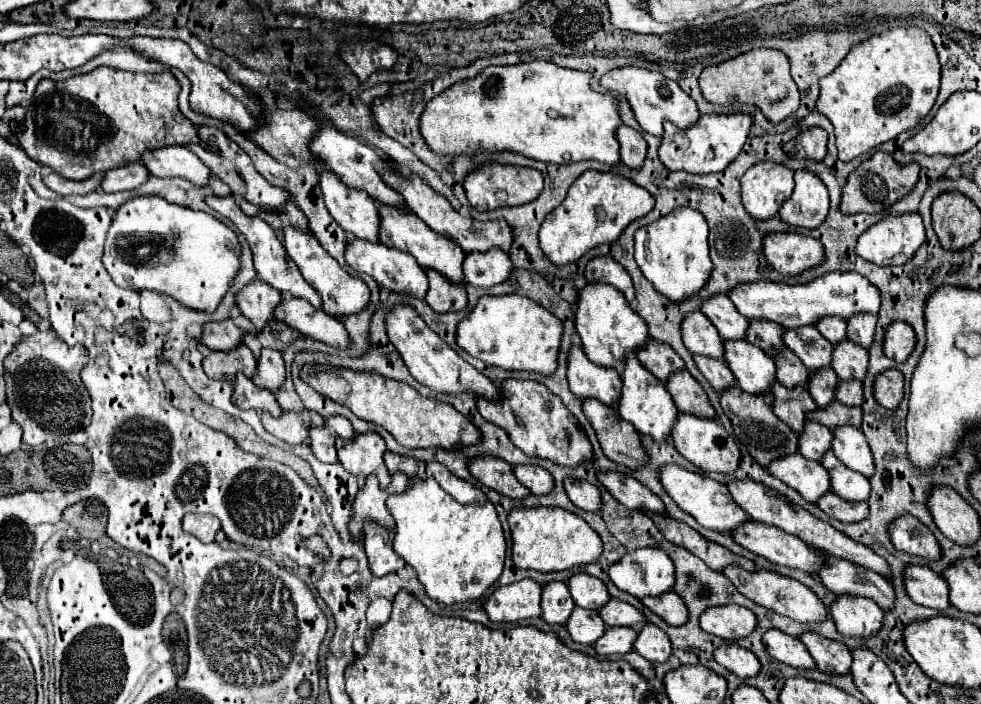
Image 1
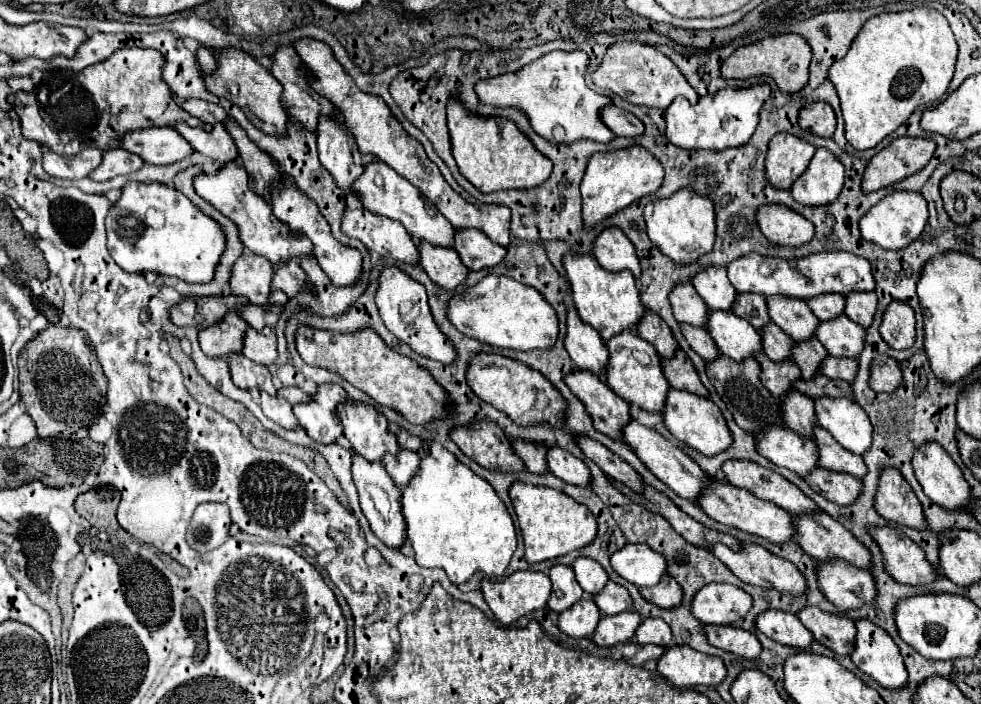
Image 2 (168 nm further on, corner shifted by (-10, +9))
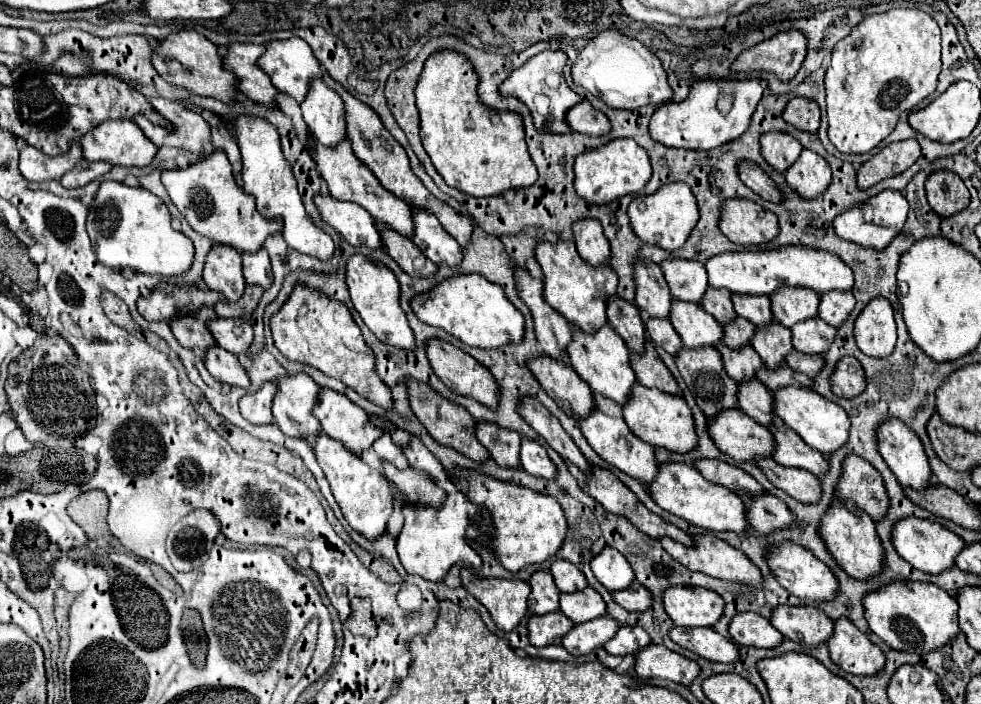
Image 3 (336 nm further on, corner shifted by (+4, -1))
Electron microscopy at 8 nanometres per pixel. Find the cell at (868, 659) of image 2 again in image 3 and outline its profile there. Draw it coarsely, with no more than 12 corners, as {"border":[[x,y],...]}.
{"border":[[844,616],[826,646],[844,672],[882,672],[884,652]]}

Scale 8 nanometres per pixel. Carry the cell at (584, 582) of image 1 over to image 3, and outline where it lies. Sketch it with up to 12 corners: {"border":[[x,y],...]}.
{"border":[[554,560],[550,572],[562,592],[588,586],[584,574],[568,560]]}

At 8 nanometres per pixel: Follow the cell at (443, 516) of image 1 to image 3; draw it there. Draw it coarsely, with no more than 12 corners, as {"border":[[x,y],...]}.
{"border":[[412,436],[404,454],[448,492],[440,510],[404,506],[396,538],[408,574],[438,582],[480,568],[464,532],[480,520],[448,472]]}

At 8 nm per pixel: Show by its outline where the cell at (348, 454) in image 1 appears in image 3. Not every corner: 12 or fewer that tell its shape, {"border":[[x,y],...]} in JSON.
{"border":[[320,388],[312,414],[354,454],[384,432],[360,406]]}

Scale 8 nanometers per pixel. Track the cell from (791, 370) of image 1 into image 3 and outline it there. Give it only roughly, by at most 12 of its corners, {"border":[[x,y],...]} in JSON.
{"border":[[734,318],[722,326],[722,342],[740,348],[750,342],[754,324]]}

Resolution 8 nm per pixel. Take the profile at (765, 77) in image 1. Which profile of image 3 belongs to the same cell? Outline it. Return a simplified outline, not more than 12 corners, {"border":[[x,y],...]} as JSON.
{"border":[[800,30],[744,50],[732,70],[768,70],[796,76],[808,38]]}

